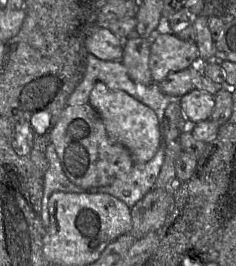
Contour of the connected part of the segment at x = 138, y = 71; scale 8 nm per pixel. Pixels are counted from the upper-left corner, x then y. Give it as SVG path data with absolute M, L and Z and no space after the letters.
M128 37L123 40L121 62L135 82L147 86L154 83L149 68L149 57L150 40L141 37Z

